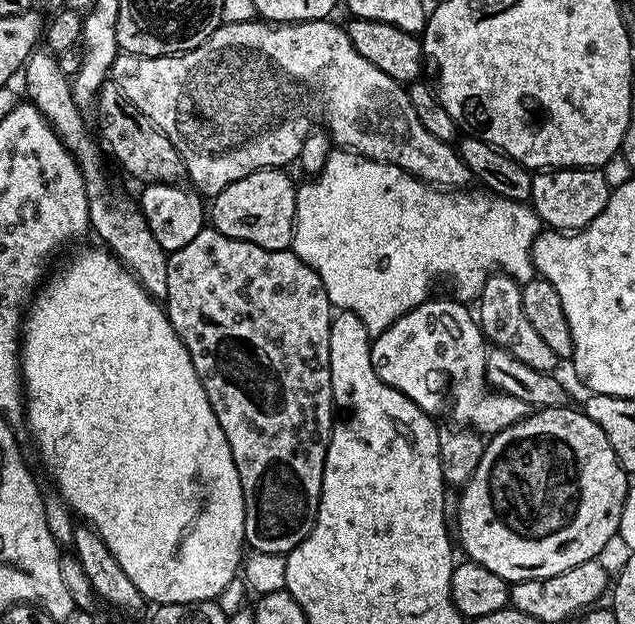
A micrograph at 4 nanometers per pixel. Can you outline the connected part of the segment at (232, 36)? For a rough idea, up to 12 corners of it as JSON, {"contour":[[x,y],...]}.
{"contour":[[322,19],[223,23],[111,80],[205,199],[334,146],[473,176]]}

